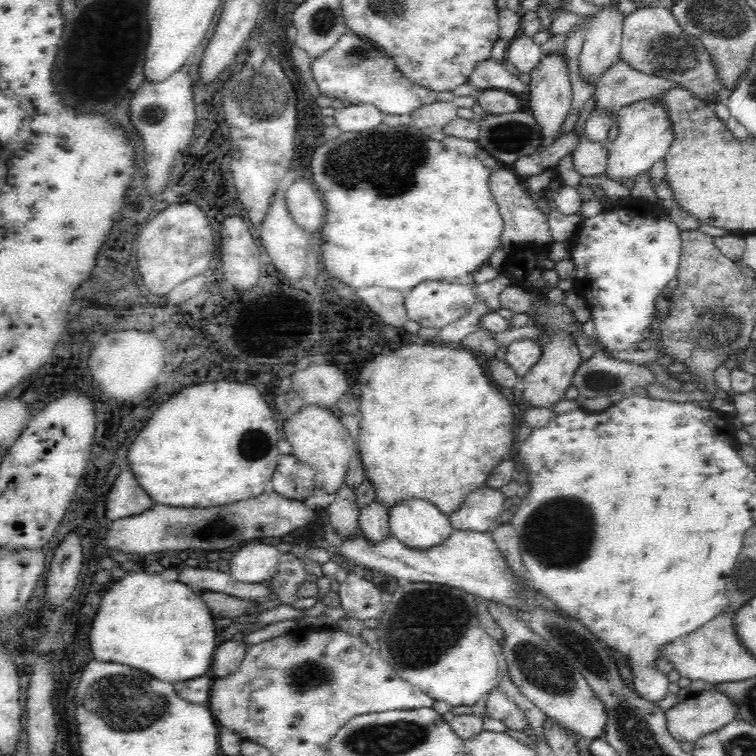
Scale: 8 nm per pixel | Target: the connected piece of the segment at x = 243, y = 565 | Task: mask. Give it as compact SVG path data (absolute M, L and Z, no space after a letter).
M248 544L232 554L229 571L234 580L243 583L260 583L278 572L281 553L274 544Z

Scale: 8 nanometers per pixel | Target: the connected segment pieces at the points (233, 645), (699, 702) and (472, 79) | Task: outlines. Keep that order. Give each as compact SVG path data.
M234 639L222 641L216 647L208 674L214 679L231 675L241 665L247 648L243 641Z
M713 686L711 690L692 695L666 710L665 716L666 729L681 746L721 730L736 719L736 708L732 699Z
M487 58L477 62L469 74L467 83L474 89L498 89L511 91L512 94L525 100L530 85L522 83L517 76L512 75L505 67L505 62Z

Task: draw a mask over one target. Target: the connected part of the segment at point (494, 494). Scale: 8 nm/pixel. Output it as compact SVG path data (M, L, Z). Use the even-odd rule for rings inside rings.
M485 485L470 493L462 506L448 518L452 528L456 530L491 531L496 524L496 518L503 512L505 495L499 489L492 489Z

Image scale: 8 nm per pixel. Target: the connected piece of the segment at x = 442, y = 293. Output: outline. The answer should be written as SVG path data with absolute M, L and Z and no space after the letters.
M430 282L418 284L405 298L408 318L420 322L422 328L439 328L454 322L474 306L476 294L472 286Z

